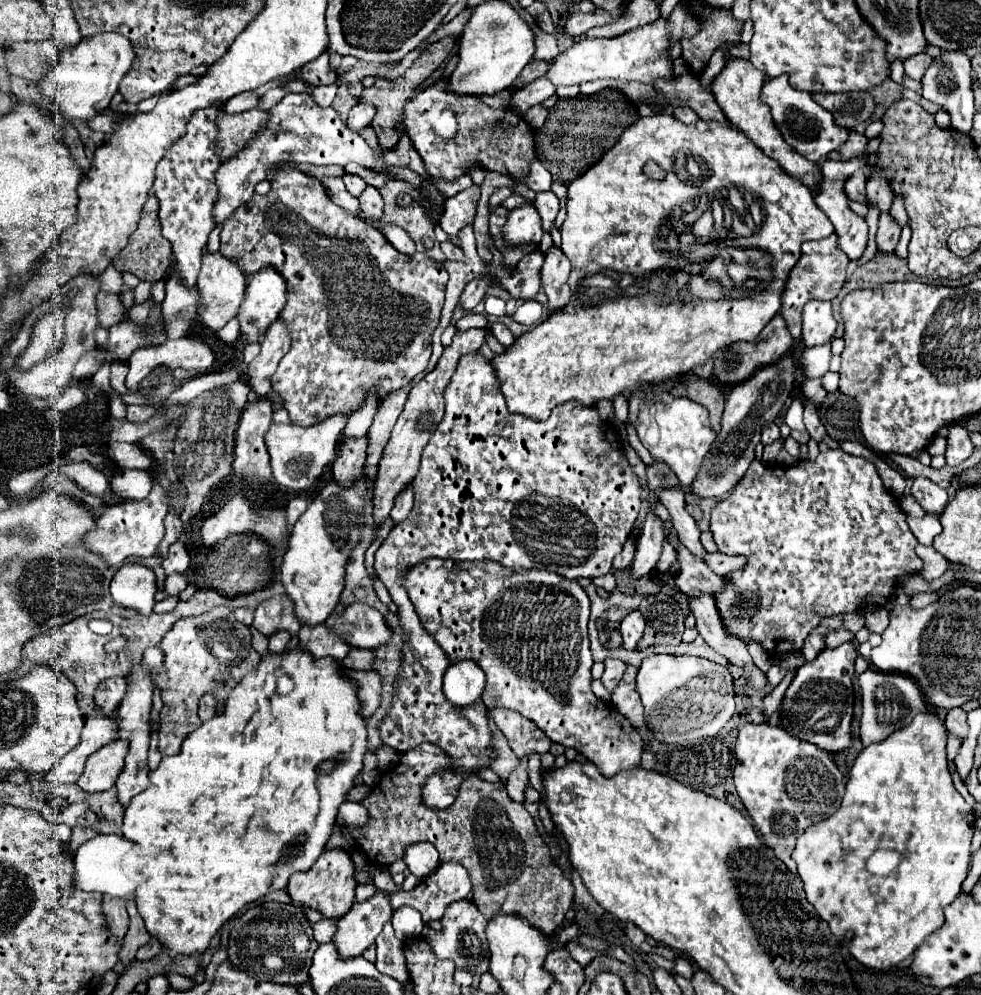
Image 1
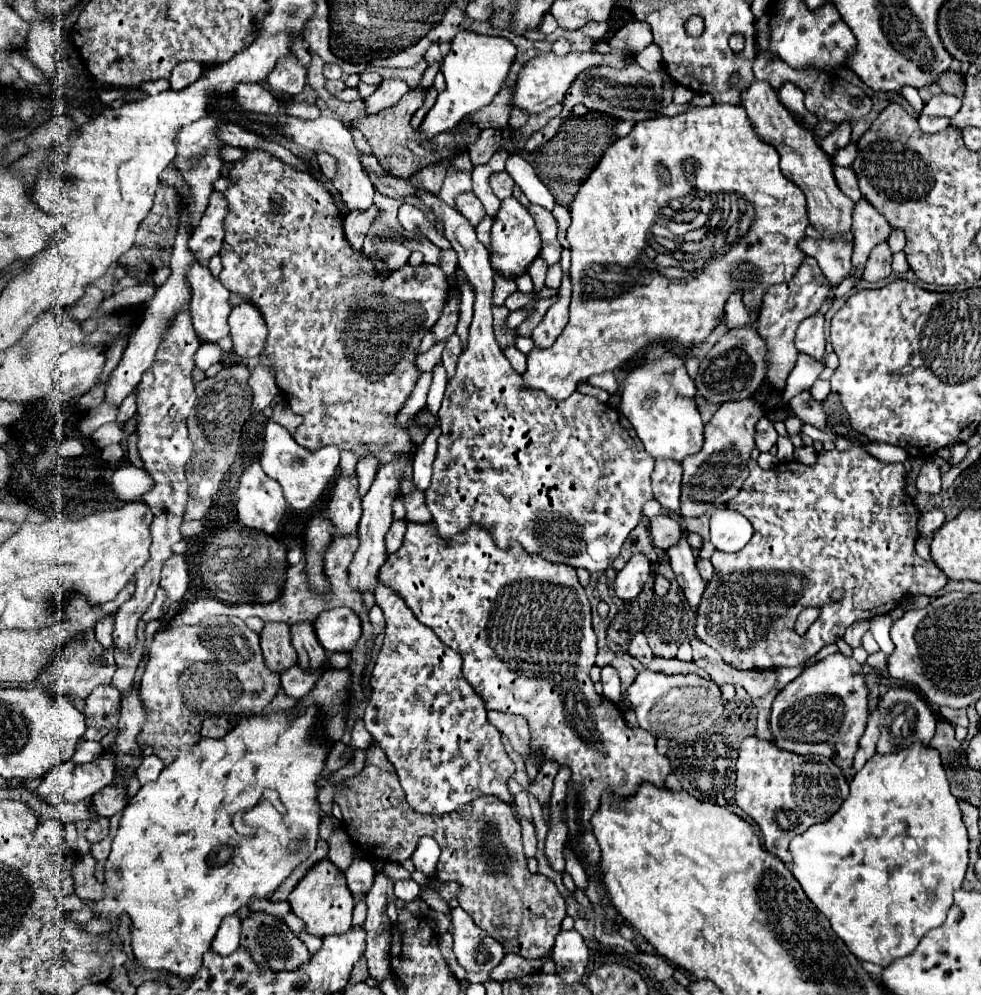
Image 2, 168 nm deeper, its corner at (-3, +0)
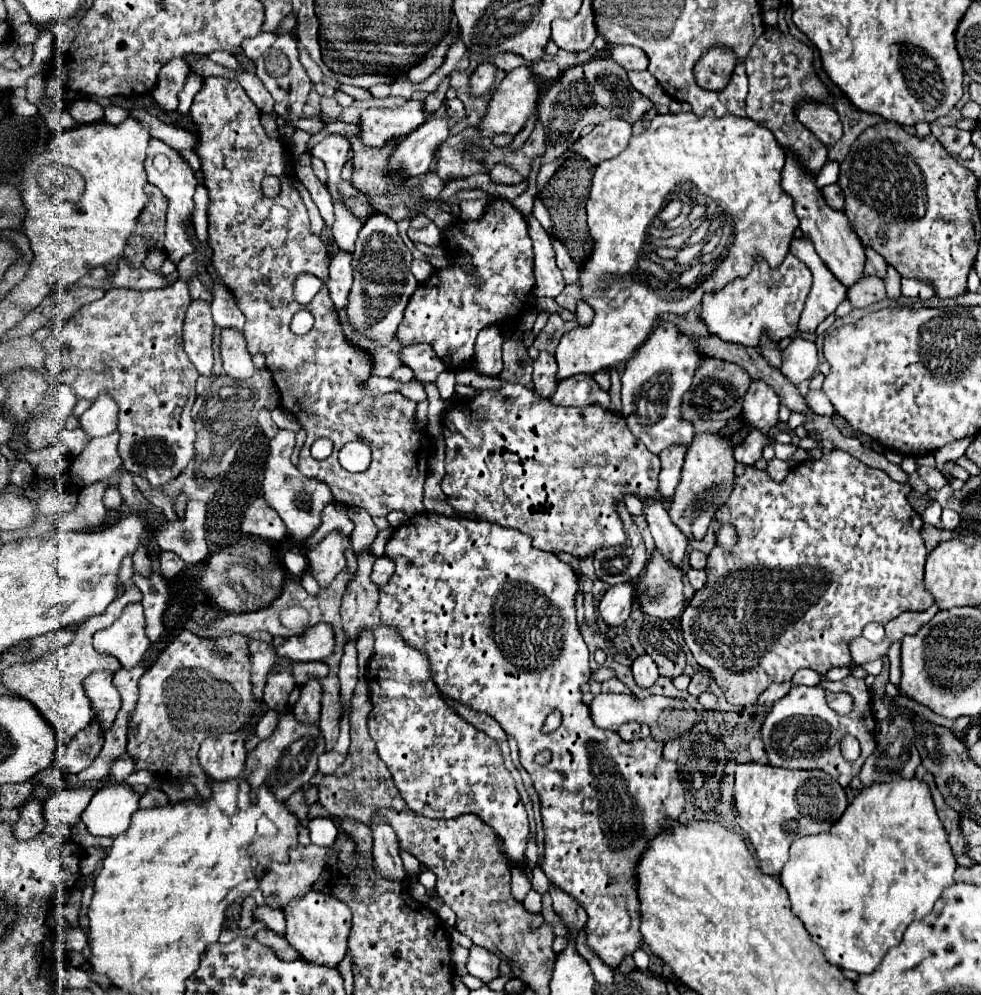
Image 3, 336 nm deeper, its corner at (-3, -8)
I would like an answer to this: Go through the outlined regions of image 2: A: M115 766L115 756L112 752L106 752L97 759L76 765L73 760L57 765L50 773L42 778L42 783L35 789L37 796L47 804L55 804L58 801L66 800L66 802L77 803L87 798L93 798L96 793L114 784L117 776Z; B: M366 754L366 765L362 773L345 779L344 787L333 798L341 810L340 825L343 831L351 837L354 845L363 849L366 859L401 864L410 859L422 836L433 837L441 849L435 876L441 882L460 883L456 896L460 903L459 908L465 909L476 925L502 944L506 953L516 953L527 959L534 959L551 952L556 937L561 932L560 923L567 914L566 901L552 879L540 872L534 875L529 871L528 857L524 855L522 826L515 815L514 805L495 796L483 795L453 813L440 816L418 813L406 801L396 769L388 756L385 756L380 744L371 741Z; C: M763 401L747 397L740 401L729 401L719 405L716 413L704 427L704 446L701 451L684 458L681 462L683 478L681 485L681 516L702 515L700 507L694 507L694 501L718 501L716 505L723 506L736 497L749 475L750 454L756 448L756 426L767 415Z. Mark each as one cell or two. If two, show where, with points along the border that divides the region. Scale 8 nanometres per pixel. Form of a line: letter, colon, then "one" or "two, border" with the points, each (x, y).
A: two, border (77, 766), (72, 771), (72, 778), (68, 787), (61, 795), (62, 799)
B: one
C: one

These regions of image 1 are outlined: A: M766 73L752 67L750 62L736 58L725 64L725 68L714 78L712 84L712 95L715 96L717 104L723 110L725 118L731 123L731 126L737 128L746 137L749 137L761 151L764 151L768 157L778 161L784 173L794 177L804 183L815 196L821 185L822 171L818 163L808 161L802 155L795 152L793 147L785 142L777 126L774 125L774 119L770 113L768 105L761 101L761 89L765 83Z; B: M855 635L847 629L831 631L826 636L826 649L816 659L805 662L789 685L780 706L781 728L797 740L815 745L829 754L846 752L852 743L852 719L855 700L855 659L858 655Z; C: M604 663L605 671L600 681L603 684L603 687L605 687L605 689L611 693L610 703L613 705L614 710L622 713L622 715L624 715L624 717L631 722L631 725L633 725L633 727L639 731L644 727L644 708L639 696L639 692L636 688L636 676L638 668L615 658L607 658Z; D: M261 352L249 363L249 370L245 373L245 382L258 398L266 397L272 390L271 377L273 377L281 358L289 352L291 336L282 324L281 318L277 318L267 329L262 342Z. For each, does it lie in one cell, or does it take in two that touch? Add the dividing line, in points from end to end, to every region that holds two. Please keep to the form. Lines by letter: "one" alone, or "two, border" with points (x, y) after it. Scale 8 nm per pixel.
A: one
B: two, border (853, 642), (844, 642), (838, 646), (826, 648)
C: two, border (626, 664), (622, 677), (611, 694)
D: one

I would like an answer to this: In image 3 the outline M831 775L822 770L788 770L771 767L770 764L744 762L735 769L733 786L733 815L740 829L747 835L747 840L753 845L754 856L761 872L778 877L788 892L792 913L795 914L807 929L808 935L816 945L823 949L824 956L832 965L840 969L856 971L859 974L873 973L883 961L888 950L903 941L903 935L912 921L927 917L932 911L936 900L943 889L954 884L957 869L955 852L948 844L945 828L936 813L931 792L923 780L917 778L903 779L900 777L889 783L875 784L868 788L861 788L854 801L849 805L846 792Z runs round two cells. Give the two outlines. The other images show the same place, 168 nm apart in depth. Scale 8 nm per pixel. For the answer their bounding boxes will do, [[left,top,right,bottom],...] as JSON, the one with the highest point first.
[[733,762,849,877],[778,777,958,974]]

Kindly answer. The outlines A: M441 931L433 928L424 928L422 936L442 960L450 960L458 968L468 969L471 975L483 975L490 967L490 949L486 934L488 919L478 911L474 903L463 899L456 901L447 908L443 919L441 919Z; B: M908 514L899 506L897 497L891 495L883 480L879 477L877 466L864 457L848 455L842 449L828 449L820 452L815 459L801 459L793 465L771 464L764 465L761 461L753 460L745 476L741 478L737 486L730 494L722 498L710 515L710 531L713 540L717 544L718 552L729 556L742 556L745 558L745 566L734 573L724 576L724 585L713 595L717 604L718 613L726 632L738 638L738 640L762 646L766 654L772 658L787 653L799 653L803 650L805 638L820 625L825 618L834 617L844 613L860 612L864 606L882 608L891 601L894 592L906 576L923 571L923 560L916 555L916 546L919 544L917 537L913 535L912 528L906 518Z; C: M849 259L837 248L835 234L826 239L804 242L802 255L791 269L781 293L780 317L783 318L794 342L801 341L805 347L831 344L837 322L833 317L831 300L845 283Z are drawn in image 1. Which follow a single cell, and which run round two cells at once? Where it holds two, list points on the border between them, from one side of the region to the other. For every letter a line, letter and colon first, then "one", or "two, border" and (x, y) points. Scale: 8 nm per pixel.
A: one
B: one
C: two, border (830, 302), (828, 300), (810, 299), (803, 306), (800, 312), (800, 340)

